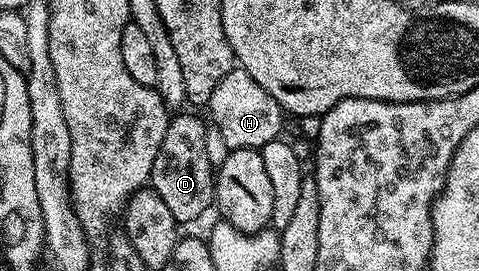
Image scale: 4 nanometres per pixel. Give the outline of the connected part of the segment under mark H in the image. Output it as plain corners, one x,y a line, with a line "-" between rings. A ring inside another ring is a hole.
240,66
233,67
227,78
223,78
219,86
215,86
207,111
210,116
208,119
211,124
213,119
222,142
226,144
224,147
229,150
235,148
260,150
267,145
267,142
278,139
282,135
283,113
279,102
275,102
275,98
271,98
271,94
267,94
267,90
263,90
263,86
259,86
259,82
255,82
255,78
251,78
251,74
247,74
247,70
243,70

